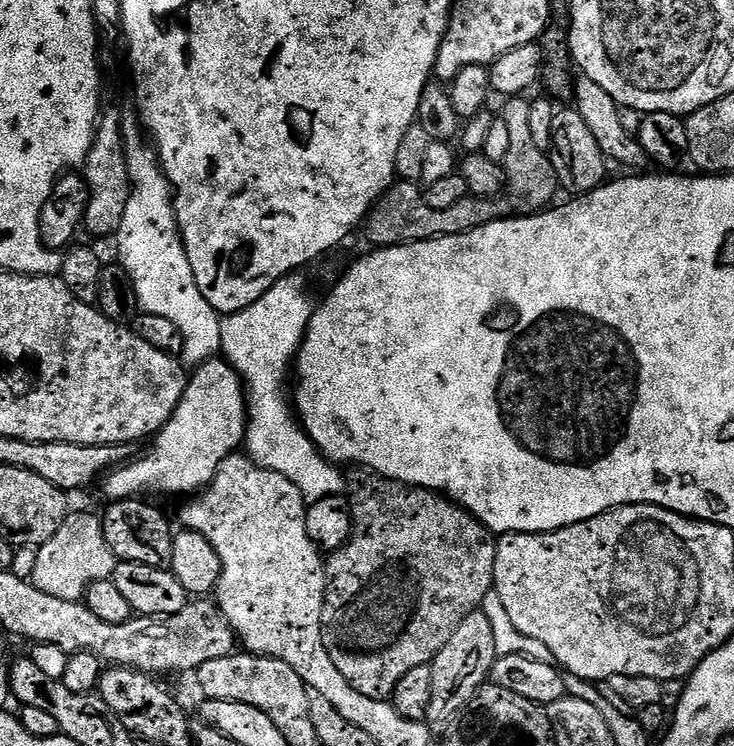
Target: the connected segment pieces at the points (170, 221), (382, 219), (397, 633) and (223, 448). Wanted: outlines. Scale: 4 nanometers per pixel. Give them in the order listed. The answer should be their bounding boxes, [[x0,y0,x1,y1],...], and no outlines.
[[118,143,218,360],[362,98,561,248],[322,470,497,700],[103,358,248,501]]

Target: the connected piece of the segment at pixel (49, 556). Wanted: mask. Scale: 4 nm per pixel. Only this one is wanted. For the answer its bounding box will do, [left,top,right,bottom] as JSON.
[32,511,118,602]

